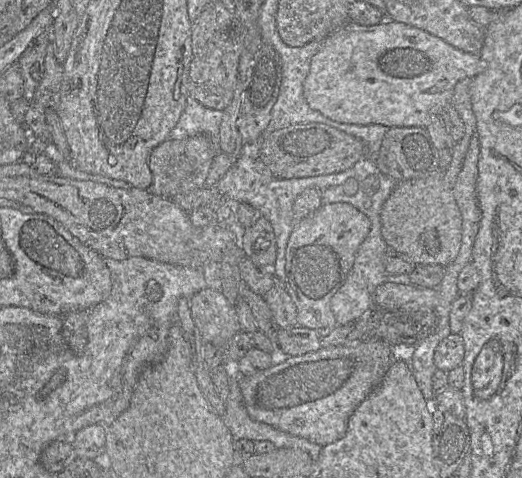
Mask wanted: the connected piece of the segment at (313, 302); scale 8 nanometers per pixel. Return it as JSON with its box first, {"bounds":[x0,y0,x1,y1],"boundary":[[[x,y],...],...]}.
{"bounds":[285,202,371,330],"boundary":[[[344,202],[323,204],[296,224],[286,248],[285,287],[297,309],[297,326],[315,330],[333,329],[339,325],[331,310],[331,299],[346,282],[370,227],[371,222],[365,214]]]}

